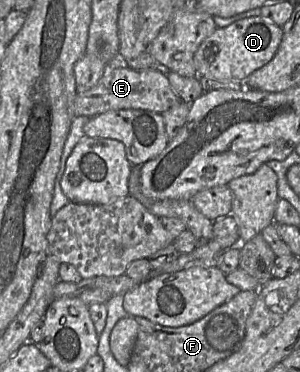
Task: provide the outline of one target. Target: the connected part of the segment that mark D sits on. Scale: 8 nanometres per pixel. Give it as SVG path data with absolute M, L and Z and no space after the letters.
M261 16L240 19L229 26L217 28L200 44L194 55L197 74L219 81L244 84L255 70L274 57L282 37L282 27Z

